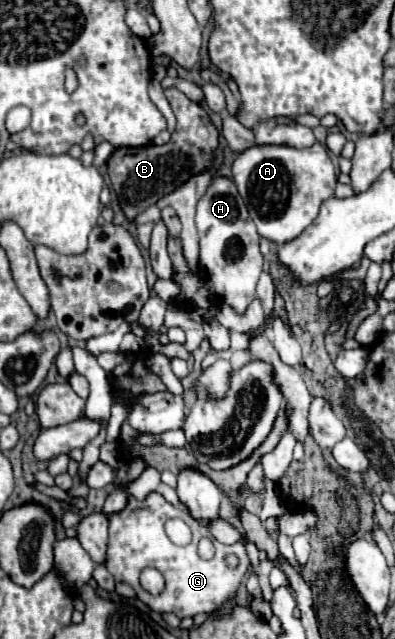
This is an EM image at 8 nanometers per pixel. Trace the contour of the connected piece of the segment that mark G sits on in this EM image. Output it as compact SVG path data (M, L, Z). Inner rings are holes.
M159 493L149 495L145 501L129 499L127 507L121 513L109 517L109 543L107 543L105 567L117 581L131 585L135 589L137 597L157 613L175 613L179 619L195 617L197 613L213 613L219 605L223 605L225 601L229 601L235 595L235 589L243 581L247 565L249 565L249 557L247 557L243 545L219 543L207 527L195 525L193 519L185 511L167 503ZM173 517L181 517L193 531L193 541L185 547L171 543L169 537L165 535L163 525L167 519L173 519ZM201 537L209 537L215 545L215 555L209 561L205 561L197 555L197 543ZM229 553L239 557L237 567L229 567L225 563L225 557ZM145 567L155 567L165 577L165 589L159 595L151 595L149 591L145 591L141 587L139 573Z

